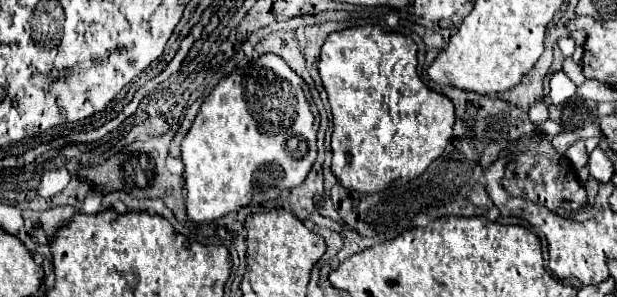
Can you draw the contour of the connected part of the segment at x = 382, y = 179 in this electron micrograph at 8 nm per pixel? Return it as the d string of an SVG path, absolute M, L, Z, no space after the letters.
M380 25L344 29L344 31L330 33L326 37L324 47L322 47L322 55L320 55L320 63L318 63L318 71L320 71L320 77L322 77L324 87L328 91L328 101L330 101L330 109L332 109L332 115L334 115L334 133L332 133L332 153L334 153L334 157L332 157L332 173L338 177L338 181L346 189L360 191L360 193L376 193L376 191L388 189L392 185L392 181L396 181L396 179L402 179L402 177L404 177L404 181L416 179L446 149L446 145L448 145L448 141L452 137L452 127L454 127L454 105L452 105L452 101L446 95L428 89L420 81L420 77L416 73L416 67L418 67L418 47L416 47L416 43L410 37L402 35L402 33L384 31Z

